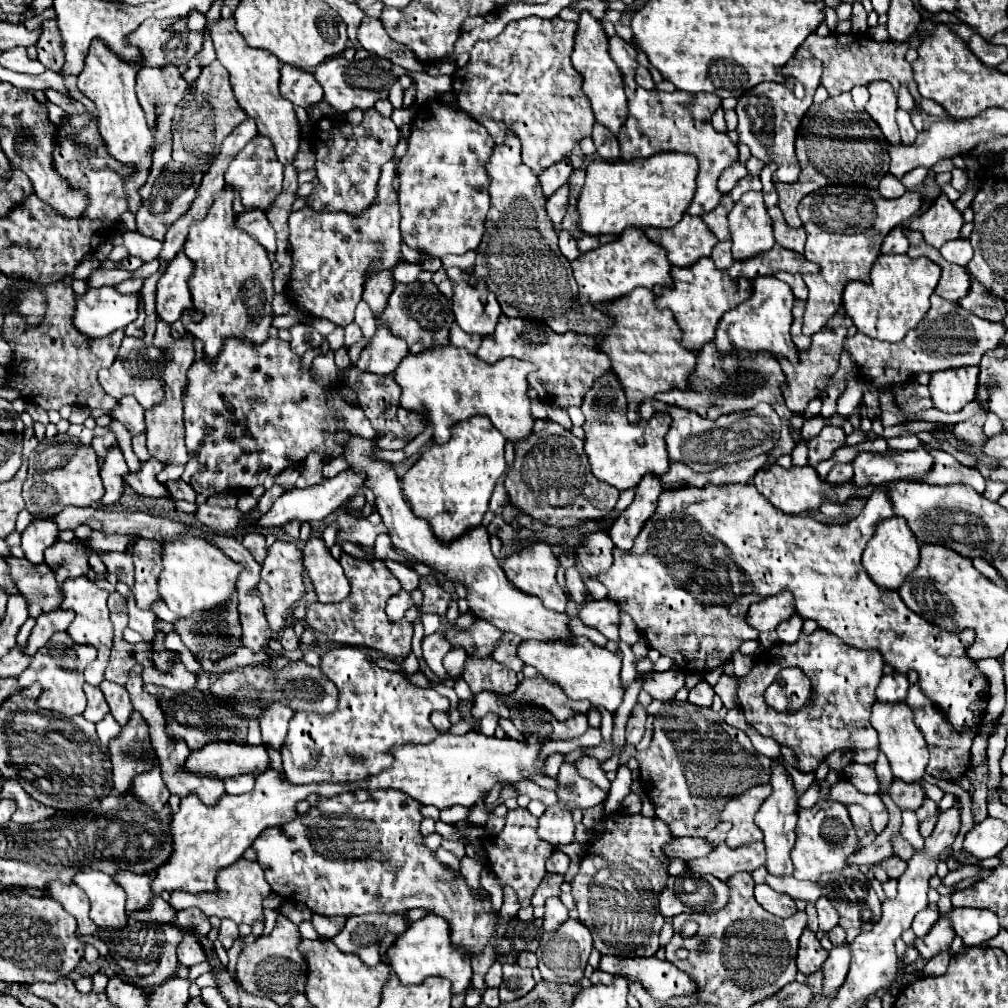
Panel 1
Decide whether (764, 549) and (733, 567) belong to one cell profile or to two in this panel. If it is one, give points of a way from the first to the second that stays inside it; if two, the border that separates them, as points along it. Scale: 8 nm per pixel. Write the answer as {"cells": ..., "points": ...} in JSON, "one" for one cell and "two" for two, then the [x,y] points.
{"cells":"one","points":[[764,554],[752,550],[733,557]]}

